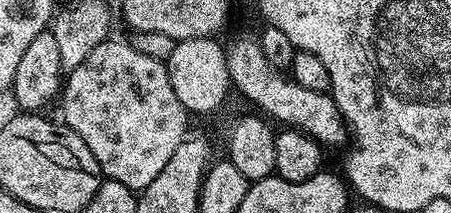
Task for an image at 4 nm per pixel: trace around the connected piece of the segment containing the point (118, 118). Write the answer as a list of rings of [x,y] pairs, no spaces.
[[[108,37],[97,45],[93,53],[66,76],[61,103],[62,99],[62,122],[70,131],[77,133],[85,145],[89,145],[104,176],[113,181],[121,181],[121,185],[136,193],[142,192],[149,181],[153,181],[153,177],[157,177],[157,173],[169,165],[169,157],[173,157],[177,145],[181,145],[181,141],[189,135],[189,113],[185,105],[181,105],[177,93],[173,93],[173,81],[169,81],[166,62],[145,53],[137,53],[131,42],[123,40],[122,43],[115,37]]]

